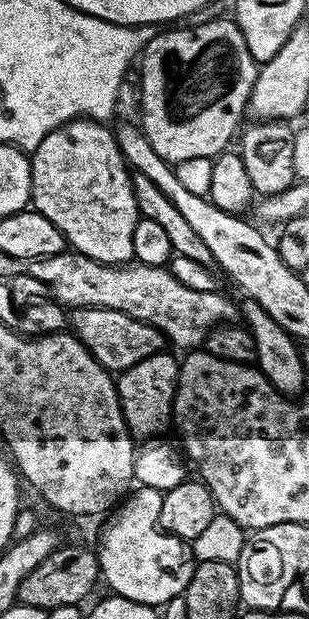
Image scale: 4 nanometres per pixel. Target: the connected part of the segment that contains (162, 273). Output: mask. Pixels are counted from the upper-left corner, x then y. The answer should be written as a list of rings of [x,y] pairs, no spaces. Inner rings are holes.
[[[71,249],[52,259],[31,264],[32,275],[48,283],[48,291],[55,302],[68,309],[101,307],[126,313],[143,323],[154,325],[169,340],[183,349],[196,349],[205,342],[210,331],[237,318],[238,307],[219,290],[199,291],[182,285],[167,266],[151,267],[145,263],[123,265],[99,263]]]

